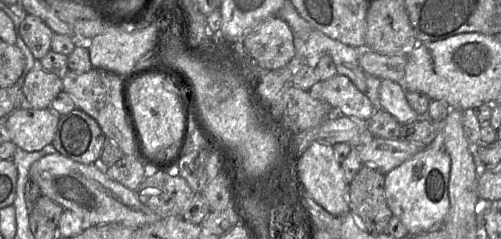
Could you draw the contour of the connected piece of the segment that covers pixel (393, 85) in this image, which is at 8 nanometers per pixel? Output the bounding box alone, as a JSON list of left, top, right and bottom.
[379,79,426,125]

